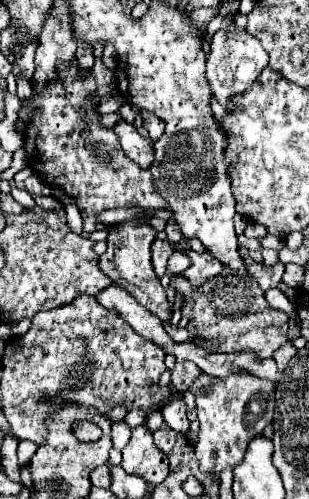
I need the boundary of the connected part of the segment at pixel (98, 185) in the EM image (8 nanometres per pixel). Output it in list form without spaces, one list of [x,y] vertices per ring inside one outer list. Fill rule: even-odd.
[[[73,56],[71,62],[57,62],[57,80],[47,82],[43,90],[31,92],[31,96],[23,102],[23,106],[33,108],[33,118],[29,120],[25,128],[25,152],[27,152],[27,162],[29,166],[39,174],[39,178],[51,186],[51,188],[61,188],[65,190],[67,196],[77,200],[77,208],[81,210],[83,216],[83,232],[91,234],[95,232],[97,226],[97,214],[103,210],[113,210],[113,208],[155,208],[155,210],[167,210],[167,200],[157,192],[153,186],[153,176],[151,172],[139,168],[137,164],[131,164],[127,156],[123,154],[123,148],[119,144],[117,134],[111,128],[105,128],[101,124],[101,114],[97,112],[97,102],[89,100],[91,96],[97,96],[97,82],[91,70],[81,72],[77,56]]]

